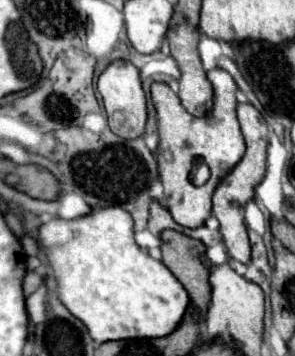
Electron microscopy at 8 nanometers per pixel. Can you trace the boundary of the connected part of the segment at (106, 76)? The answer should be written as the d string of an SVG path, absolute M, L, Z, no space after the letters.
M124 59L112 61L98 77L98 91L102 95L102 101L108 113L110 129L124 139L136 139L142 133L146 123L146 97L142 91L138 69Z

